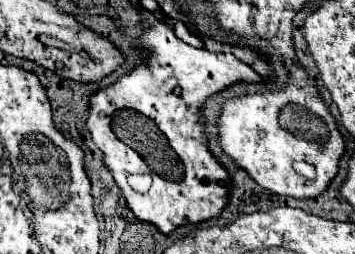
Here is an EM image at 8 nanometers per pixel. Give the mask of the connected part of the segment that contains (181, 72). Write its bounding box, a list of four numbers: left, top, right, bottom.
[85,18,271,234]

